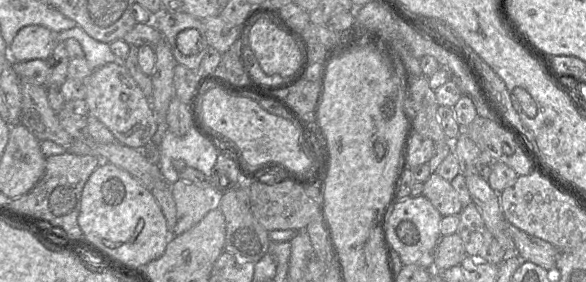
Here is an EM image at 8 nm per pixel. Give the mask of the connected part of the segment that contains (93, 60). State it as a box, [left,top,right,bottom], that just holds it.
[55,26,124,71]

